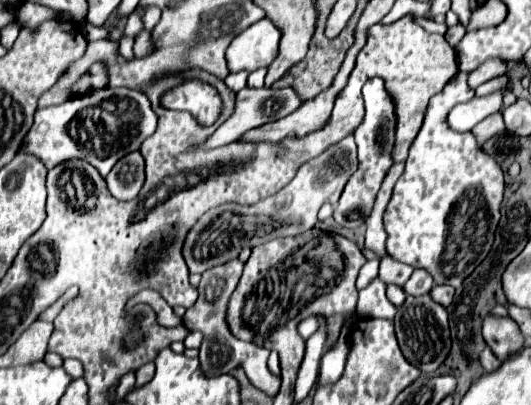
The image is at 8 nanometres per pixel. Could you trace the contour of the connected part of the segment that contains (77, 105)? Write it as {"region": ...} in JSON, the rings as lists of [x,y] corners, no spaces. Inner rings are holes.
{"region":[[[103,88],[91,94],[75,96],[59,106],[39,108],[35,122],[25,136],[27,152],[39,156],[47,168],[55,168],[71,158],[87,160],[105,178],[115,162],[133,150],[139,150],[145,138],[157,128],[157,114],[149,98],[133,88]],[[87,110],[87,114],[83,114]]]}

